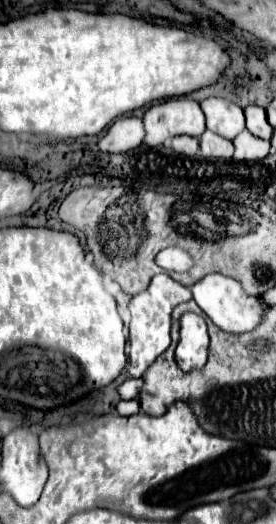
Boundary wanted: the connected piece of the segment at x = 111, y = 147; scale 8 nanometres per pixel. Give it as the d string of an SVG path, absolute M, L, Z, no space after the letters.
M133 116L117 118L113 126L107 130L107 134L99 138L97 148L109 154L129 152L143 142L143 136L145 136L145 130L143 130L141 118L133 118Z

